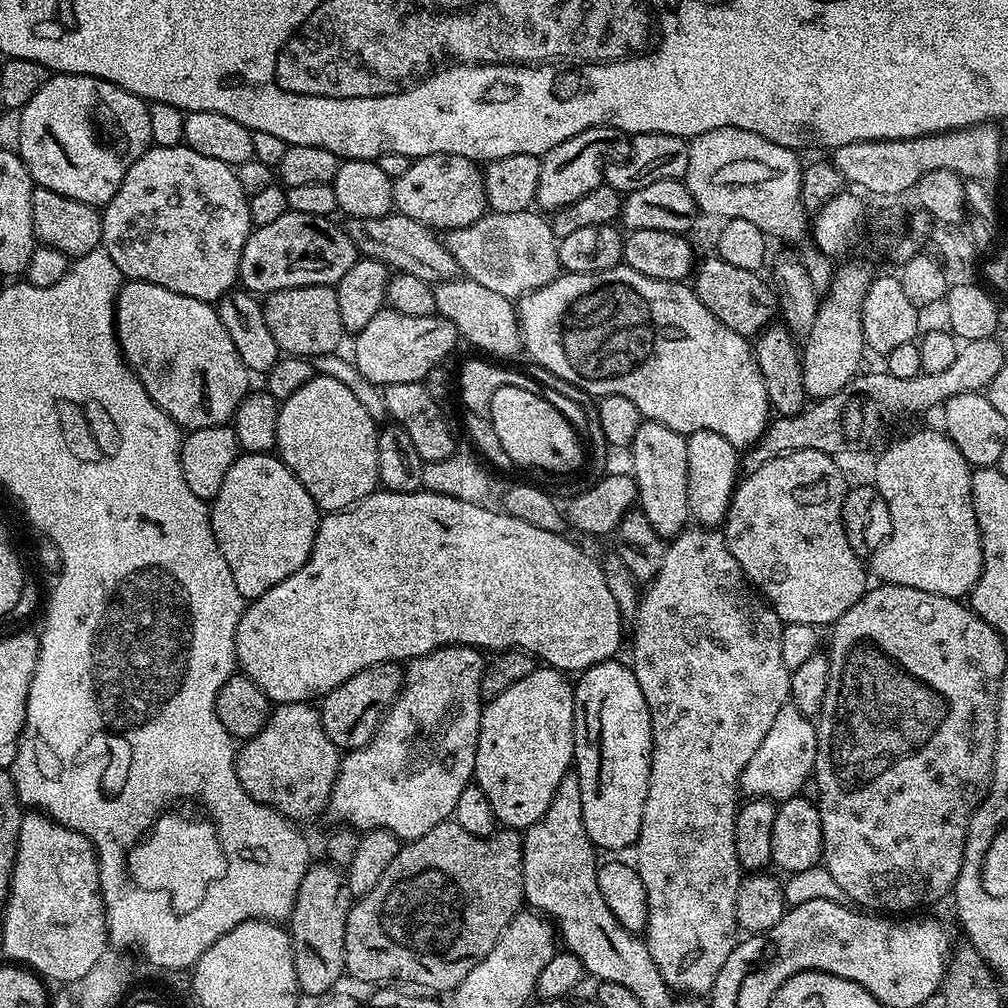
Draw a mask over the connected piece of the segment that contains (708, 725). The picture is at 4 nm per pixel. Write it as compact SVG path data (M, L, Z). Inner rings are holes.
M689 526L673 537L665 547L662 570L658 570L653 580L647 581L639 597L634 626L636 626L636 634L632 638L630 667L634 678L638 678L638 686L642 686L642 698L646 698L652 723L652 765L648 779L648 793L646 806L642 810L642 830L634 845L634 853L636 852L634 867L642 878L642 886L646 886L648 903L646 943L650 950L650 958L654 958L654 966L658 966L658 974L662 974L662 978L668 983L673 993L703 997L711 993L714 978L718 978L718 970L722 970L726 958L730 958L730 954L738 943L736 899L742 879L742 869L738 862L738 854L734 851L734 826L738 811L736 796L738 797L740 792L740 779L742 770L746 770L746 762L754 758L754 750L762 746L762 738L766 738L770 726L774 726L774 718L778 718L778 710L782 710L782 706L790 700L790 670L786 662L782 662L784 624L778 618L776 611L769 608L754 591L752 585L745 580L744 572L738 566L734 554L730 554L723 531L712 526Z

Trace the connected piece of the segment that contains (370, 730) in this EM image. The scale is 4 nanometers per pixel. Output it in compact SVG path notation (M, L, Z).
M399 663L375 664L342 682L334 690L330 690L319 701L322 730L326 730L326 738L334 742L341 750L361 748L370 742L376 728L384 718L388 707L396 701L400 693L400 685L404 682L404 673Z

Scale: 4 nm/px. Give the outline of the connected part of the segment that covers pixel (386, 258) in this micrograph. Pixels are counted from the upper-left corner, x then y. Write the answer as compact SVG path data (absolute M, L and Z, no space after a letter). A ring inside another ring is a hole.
M389 214L382 218L347 217L342 227L345 234L354 242L357 253L365 260L377 260L387 264L396 272L414 274L430 285L441 284L443 280L455 280L458 276L456 262L447 243L440 240L433 229L424 224L414 222L414 218L406 218L399 214Z

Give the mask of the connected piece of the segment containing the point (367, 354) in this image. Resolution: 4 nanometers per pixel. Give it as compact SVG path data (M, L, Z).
M381 310L366 322L362 331L355 333L356 354L354 361L358 370L372 384L383 386L394 382L423 381L432 368L439 368L452 352L458 341L454 325L439 314L410 318L401 312Z

